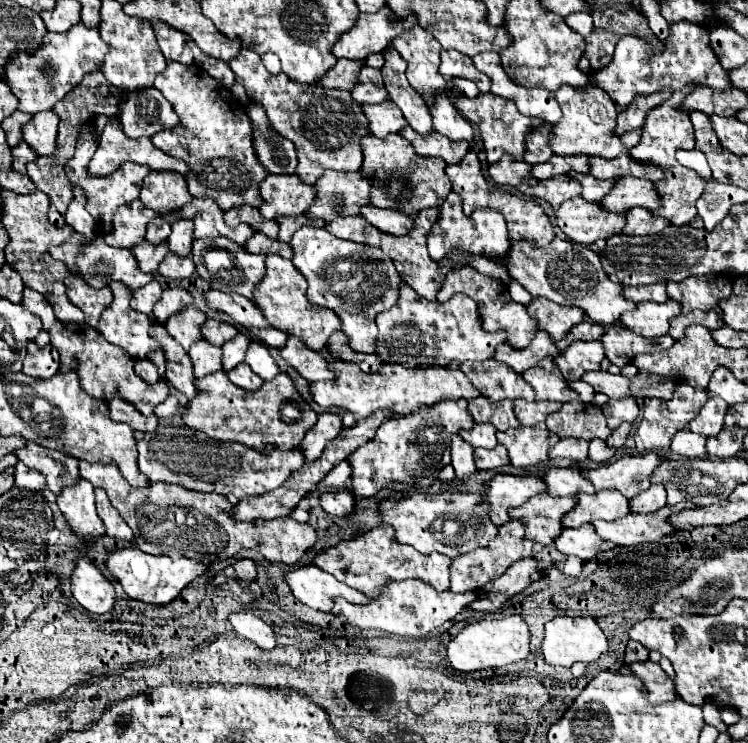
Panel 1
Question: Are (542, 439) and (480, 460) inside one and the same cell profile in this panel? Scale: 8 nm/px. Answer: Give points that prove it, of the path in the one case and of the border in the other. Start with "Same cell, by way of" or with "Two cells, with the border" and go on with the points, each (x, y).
Two cells, with the border (498, 445), (504, 446), (507, 449), (507, 452), (510, 456), (510, 463)

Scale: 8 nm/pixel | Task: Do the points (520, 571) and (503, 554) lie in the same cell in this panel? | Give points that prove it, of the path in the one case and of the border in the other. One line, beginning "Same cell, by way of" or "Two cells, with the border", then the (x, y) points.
Two cells, with the border (478, 591), (486, 587), (486, 585), (488, 583), (491, 583), (494, 579), (499, 579), (499, 576), (502, 576), (515, 562), (533, 557)

